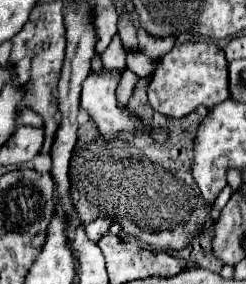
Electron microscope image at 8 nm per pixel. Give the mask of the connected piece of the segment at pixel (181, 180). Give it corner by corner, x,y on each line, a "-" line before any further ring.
149,76
137,82
129,100
129,110
133,110
145,126
169,128
169,140
165,144
155,144
147,134
99,136
93,122
79,126
79,140
69,170
71,200
83,224
89,224
95,218
109,218
111,222
117,222
125,234
151,244
155,250
181,250
201,234
207,222
211,222
213,204
205,206
205,202
201,202
201,194
191,174
193,154
189,154
189,150
193,150
193,134
197,134
197,126
209,108
199,106
183,118
163,116
147,102
149,82

